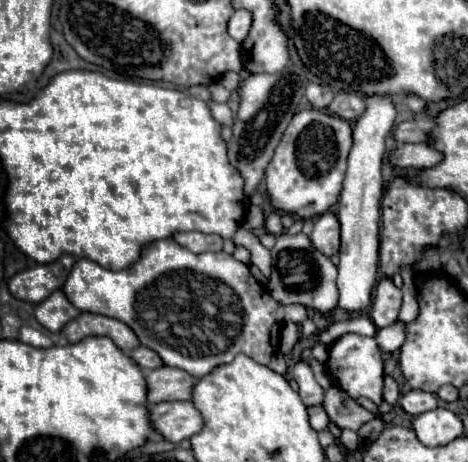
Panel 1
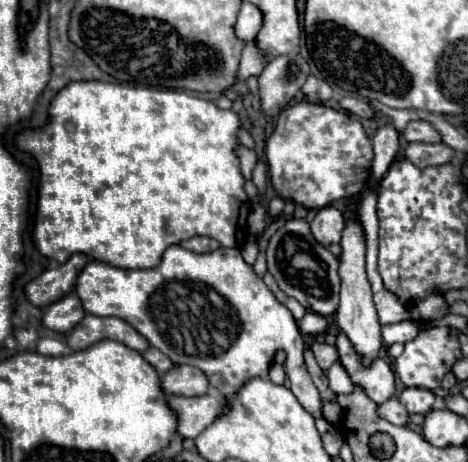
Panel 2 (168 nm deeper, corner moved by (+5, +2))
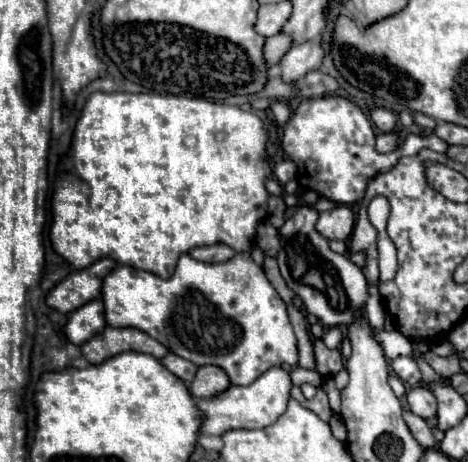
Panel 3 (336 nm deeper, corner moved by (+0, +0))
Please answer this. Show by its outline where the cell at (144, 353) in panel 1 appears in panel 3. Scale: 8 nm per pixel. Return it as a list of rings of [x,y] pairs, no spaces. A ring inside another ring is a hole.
[[[168,352],[160,362],[162,362],[174,376],[178,376],[178,378],[180,378],[182,382],[186,382],[186,384],[194,378],[194,374],[196,374],[196,370],[198,370],[194,364],[190,364],[188,360],[182,360],[180,356],[174,356],[172,352]]]

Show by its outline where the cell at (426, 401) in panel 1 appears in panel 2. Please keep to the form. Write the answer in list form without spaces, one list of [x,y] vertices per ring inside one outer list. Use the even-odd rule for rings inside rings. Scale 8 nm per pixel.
[[[405,388],[399,394],[399,402],[407,408],[409,414],[427,414],[433,410],[435,396],[427,388]]]

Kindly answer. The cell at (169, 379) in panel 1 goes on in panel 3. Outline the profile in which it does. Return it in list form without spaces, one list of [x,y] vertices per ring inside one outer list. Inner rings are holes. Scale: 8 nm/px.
[[[202,366],[198,368],[188,390],[194,398],[210,398],[216,396],[218,392],[224,392],[228,386],[230,380],[218,366]]]

